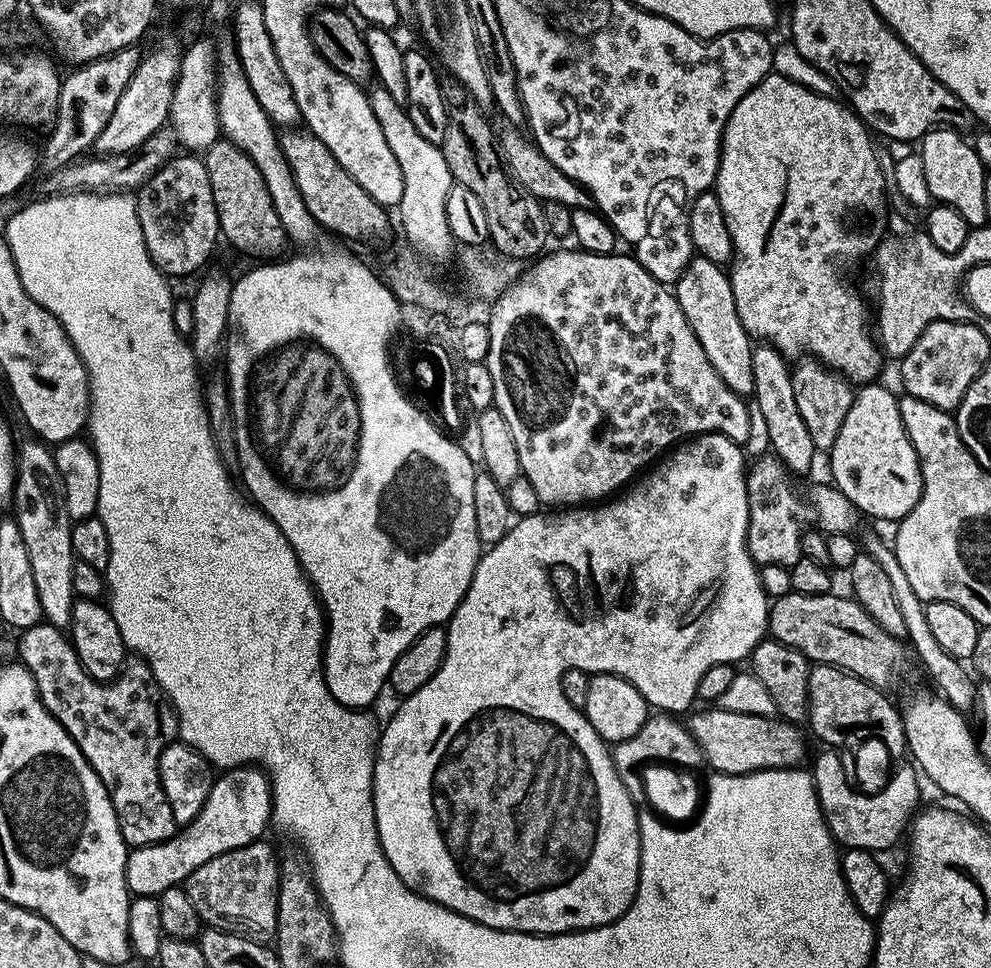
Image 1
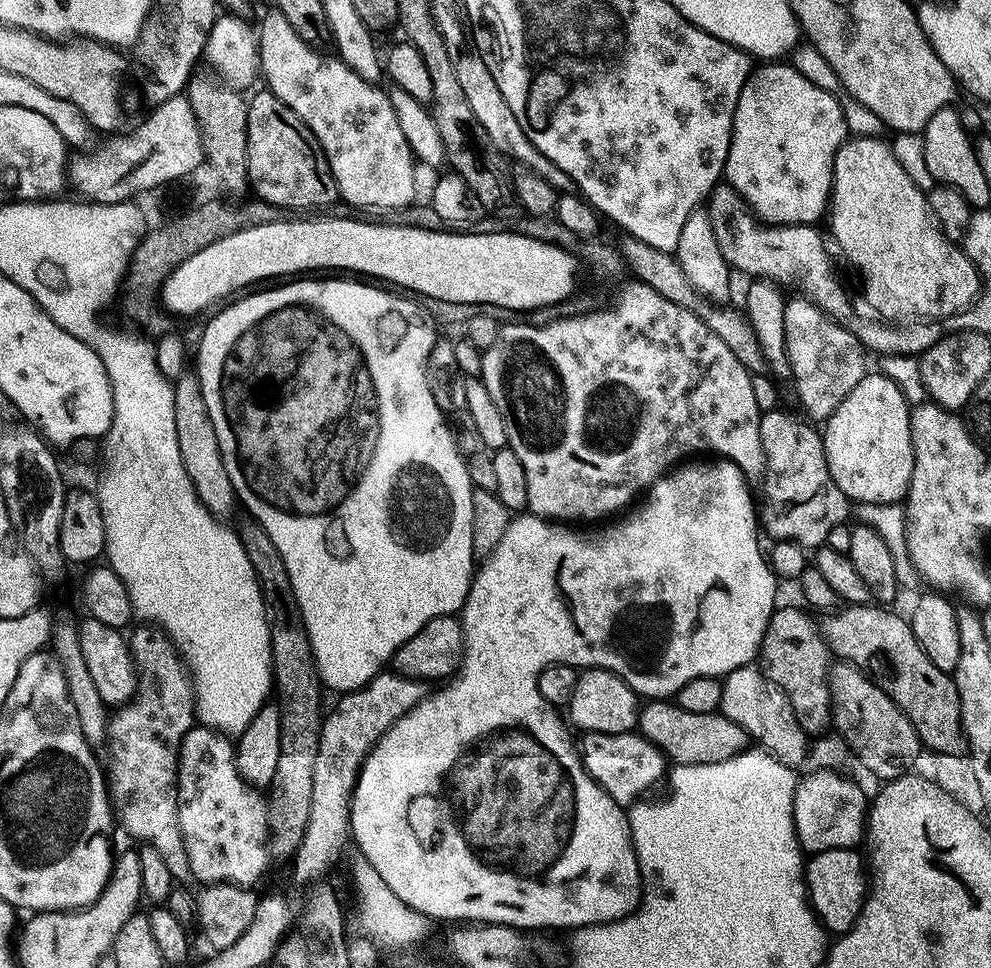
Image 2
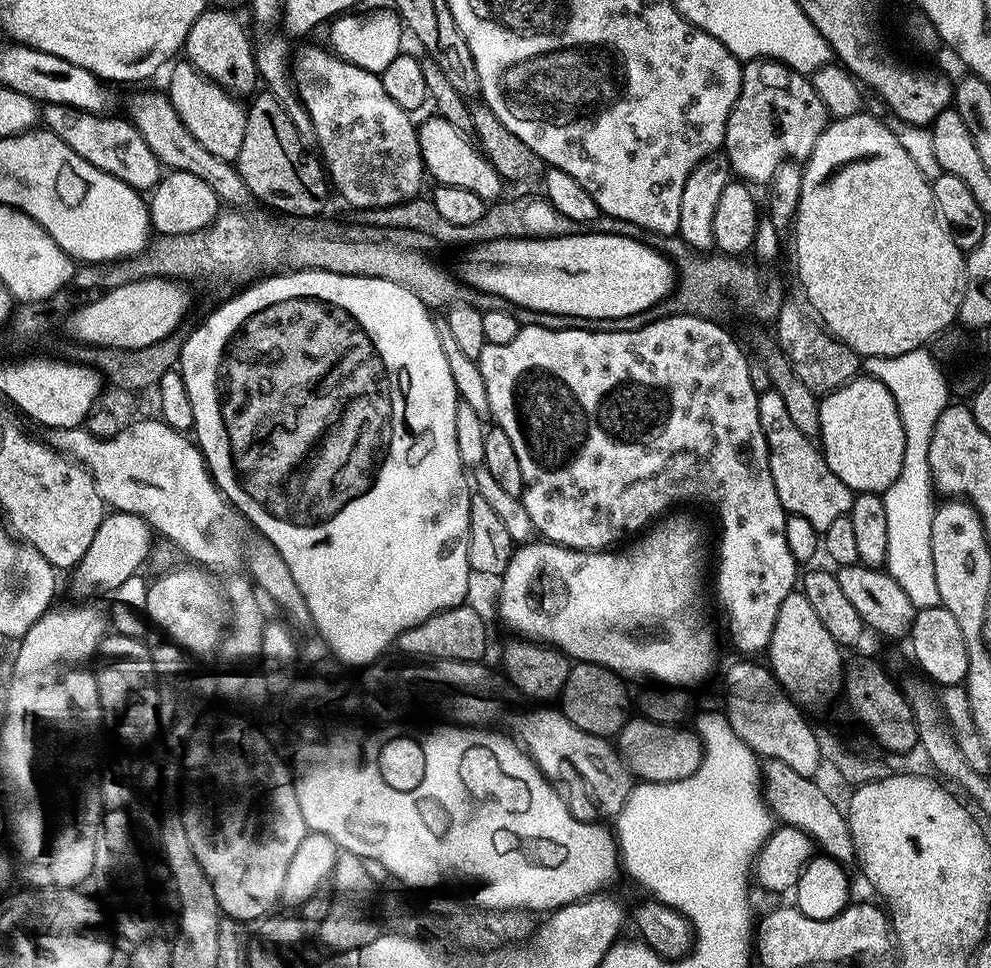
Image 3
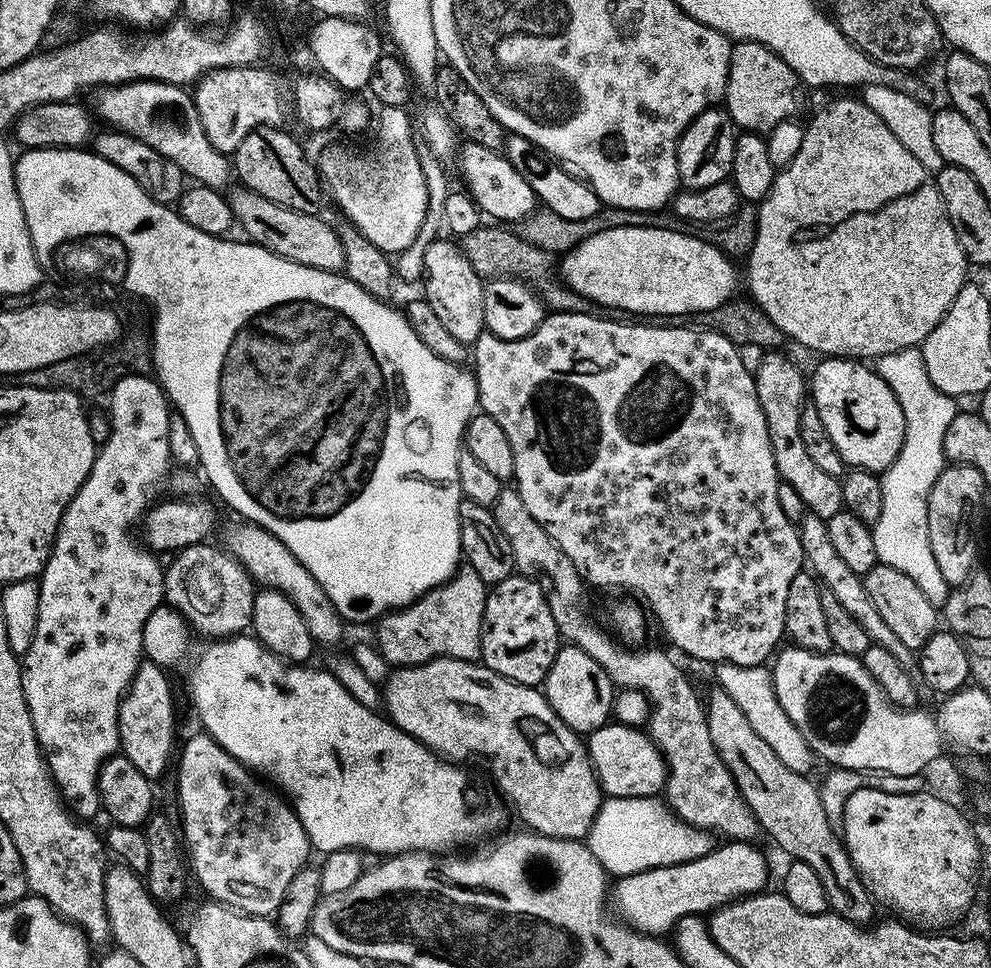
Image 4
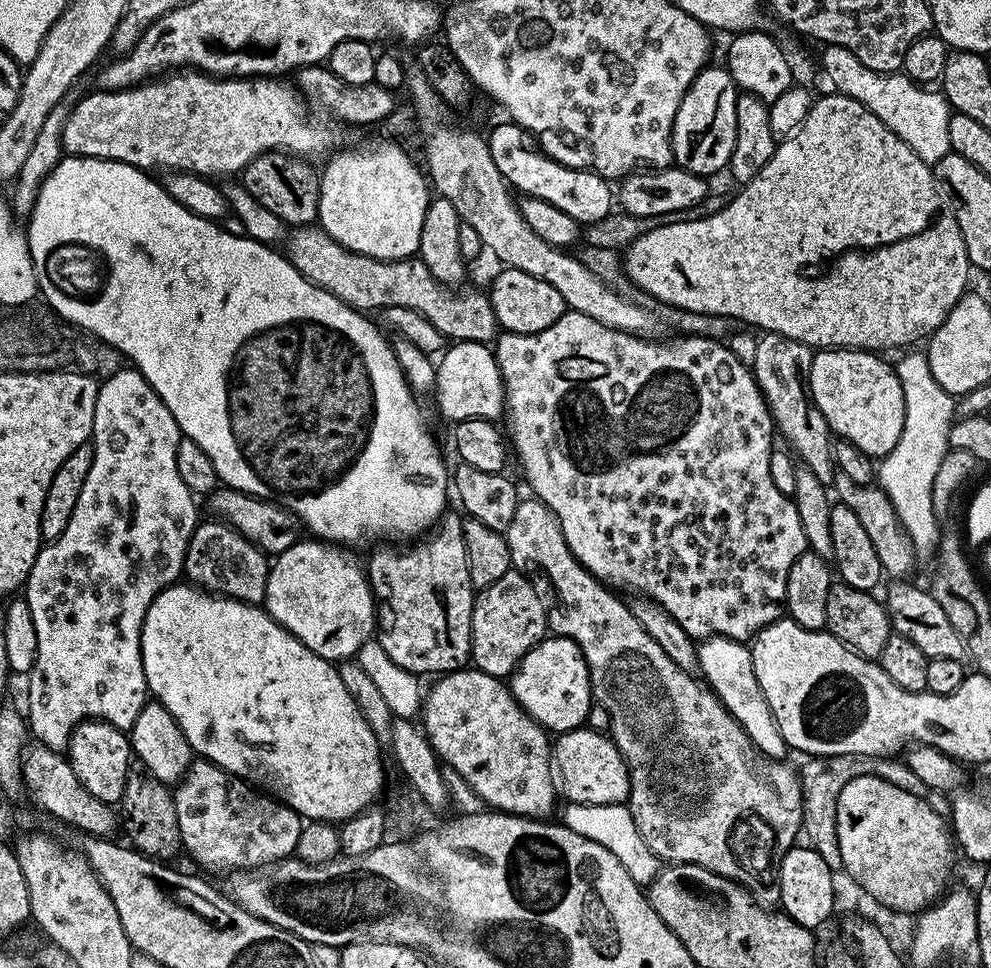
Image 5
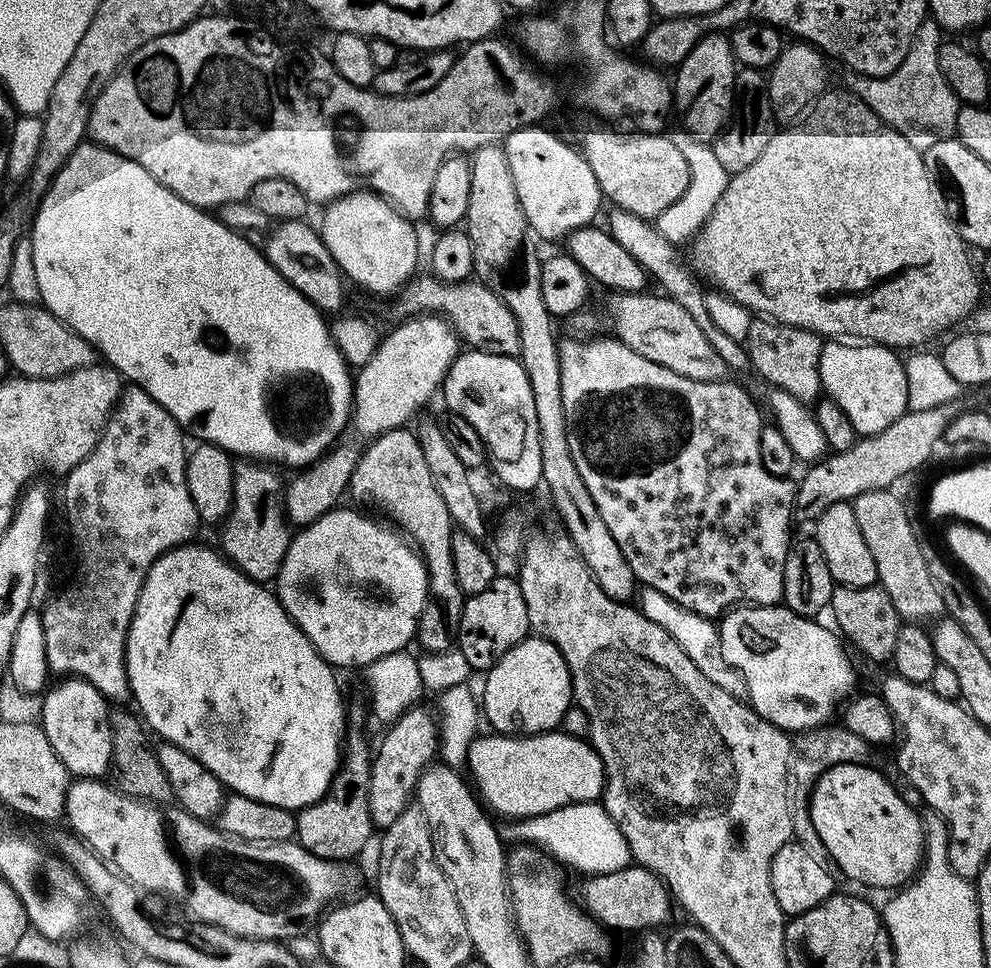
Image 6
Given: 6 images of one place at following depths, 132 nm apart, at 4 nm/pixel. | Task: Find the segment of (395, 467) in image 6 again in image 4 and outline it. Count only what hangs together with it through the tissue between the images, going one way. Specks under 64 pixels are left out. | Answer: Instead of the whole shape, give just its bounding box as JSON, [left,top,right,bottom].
[374,567,489,668]

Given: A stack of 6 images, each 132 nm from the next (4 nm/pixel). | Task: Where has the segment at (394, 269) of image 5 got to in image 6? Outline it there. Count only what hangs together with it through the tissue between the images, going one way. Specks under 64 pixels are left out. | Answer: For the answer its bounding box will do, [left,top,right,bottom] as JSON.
[391,274,519,357]

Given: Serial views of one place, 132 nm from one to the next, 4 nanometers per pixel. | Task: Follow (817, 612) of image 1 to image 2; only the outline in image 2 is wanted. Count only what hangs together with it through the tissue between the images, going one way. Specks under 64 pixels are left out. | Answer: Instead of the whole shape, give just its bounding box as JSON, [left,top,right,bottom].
[822,606,968,756]

